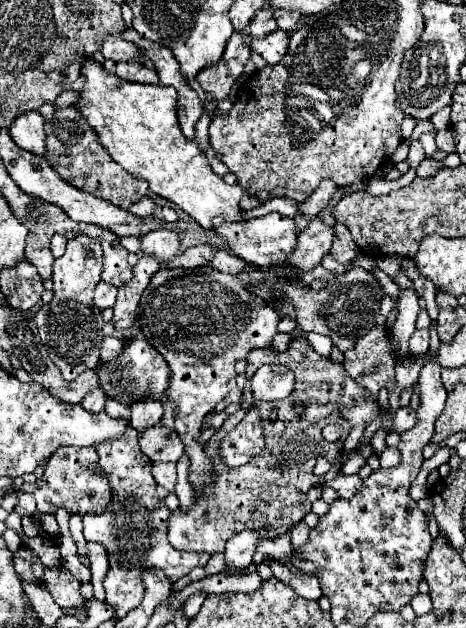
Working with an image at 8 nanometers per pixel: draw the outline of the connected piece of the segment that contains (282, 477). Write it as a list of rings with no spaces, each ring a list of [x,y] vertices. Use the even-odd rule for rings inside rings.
[[[294,338],[290,342],[290,348],[282,354],[274,354],[270,348],[268,350],[256,350],[248,354],[248,368],[246,368],[246,378],[252,378],[254,372],[266,364],[266,362],[276,362],[282,366],[288,366],[294,376],[296,376],[296,386],[294,392],[280,400],[280,402],[256,402],[250,390],[250,380],[246,380],[244,386],[244,406],[236,414],[232,414],[224,426],[208,440],[208,456],[212,456],[214,468],[216,468],[216,486],[208,492],[208,496],[194,496],[194,506],[190,512],[182,514],[176,510],[170,516],[170,526],[168,526],[168,540],[172,542],[174,548],[180,550],[194,550],[194,552],[224,552],[224,544],[234,536],[234,532],[240,530],[240,524],[244,530],[262,530],[266,524],[270,524],[270,540],[278,538],[280,534],[288,532],[292,524],[300,522],[308,512],[310,512],[310,502],[306,498],[306,492],[320,484],[322,478],[314,474],[316,458],[324,456],[332,468],[324,476],[324,480],[332,480],[342,474],[342,464],[340,464],[340,454],[342,454],[342,440],[336,444],[330,444],[322,438],[322,428],[328,424],[344,424],[340,416],[340,404],[344,400],[340,398],[344,390],[344,366],[334,364],[328,358],[322,358],[320,354],[314,352],[314,348],[308,344],[306,338]],[[294,400],[304,402],[304,414],[298,416],[294,412]],[[258,406],[258,414],[262,420],[262,430],[264,430],[264,450],[254,456],[244,466],[232,468],[228,464],[222,464],[220,458],[220,440],[230,432],[246,414],[248,408]],[[276,408],[278,420],[268,422],[268,414]]]

